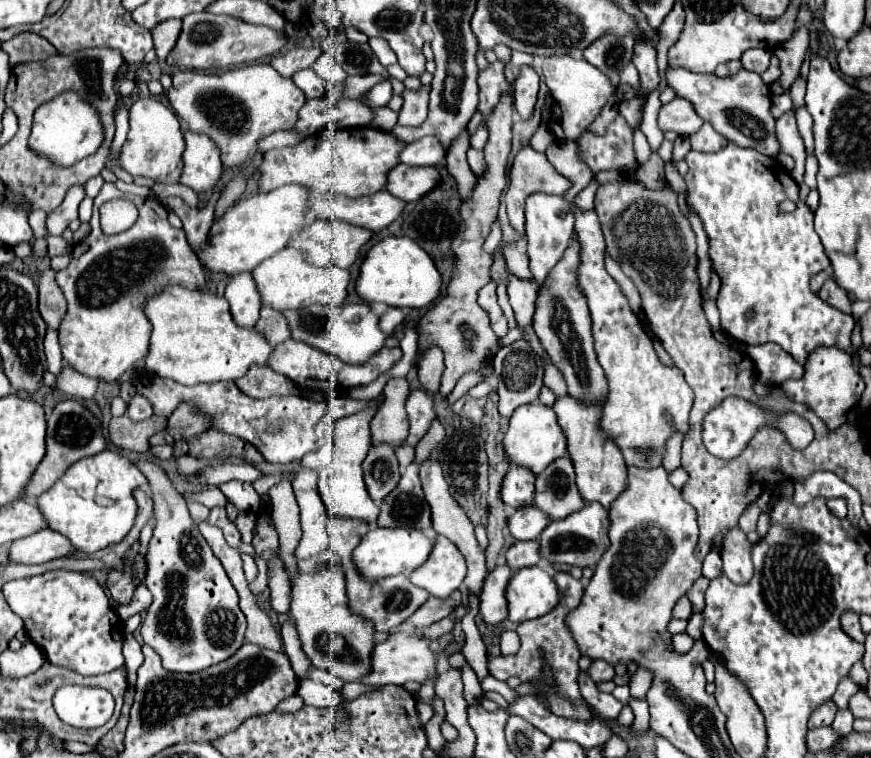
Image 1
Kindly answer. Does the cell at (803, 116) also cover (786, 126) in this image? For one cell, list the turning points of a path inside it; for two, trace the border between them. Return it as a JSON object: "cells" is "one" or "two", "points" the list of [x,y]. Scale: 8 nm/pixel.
{"cells":"two","points":[[795,111],[797,125],[800,134],[804,139],[805,149],[807,153]]}

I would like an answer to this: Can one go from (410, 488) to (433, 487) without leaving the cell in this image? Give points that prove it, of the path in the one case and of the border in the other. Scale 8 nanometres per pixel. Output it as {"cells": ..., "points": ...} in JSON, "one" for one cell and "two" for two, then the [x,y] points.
{"cells":"two","points":[[419,465],[419,477],[421,480],[421,487],[426,502],[428,502],[431,508],[432,532]]}

